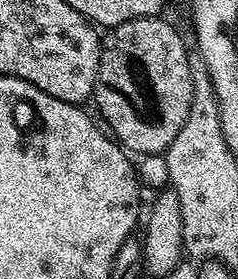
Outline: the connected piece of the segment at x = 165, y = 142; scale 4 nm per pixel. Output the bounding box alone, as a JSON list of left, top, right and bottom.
[93,17,192,157]

